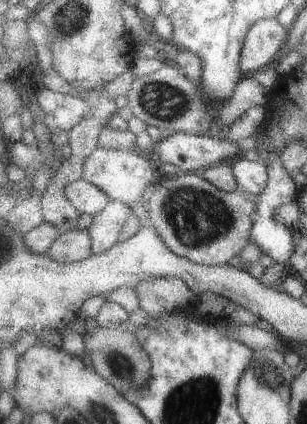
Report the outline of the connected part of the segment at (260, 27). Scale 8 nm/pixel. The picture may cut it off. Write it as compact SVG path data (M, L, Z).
M265 18L253 25L246 37L242 53L242 71L253 73L264 69L265 65L275 64L277 53L287 43L289 31L278 18Z

